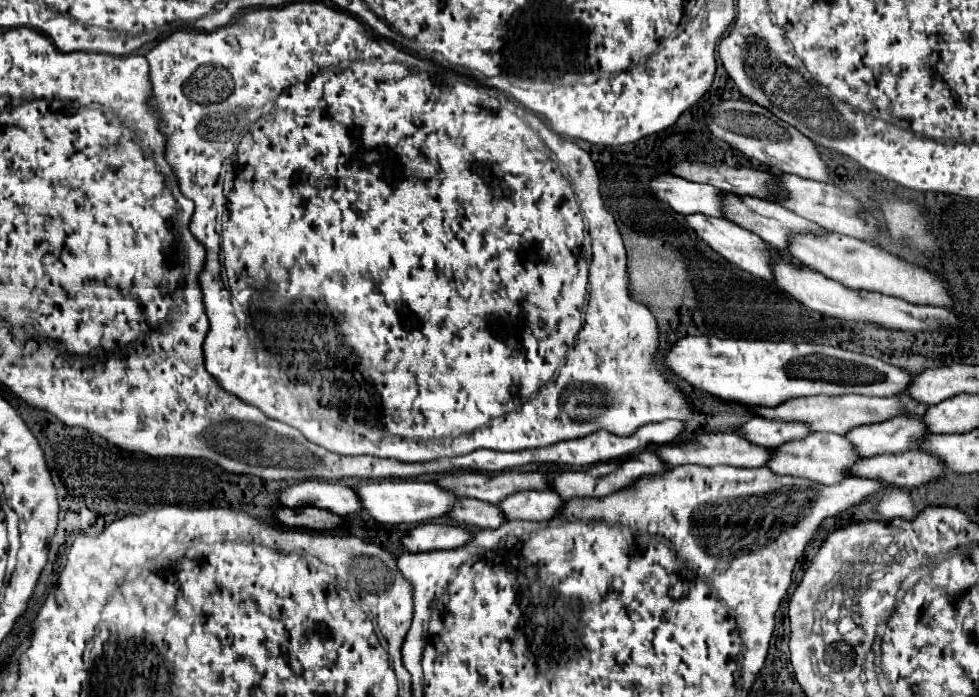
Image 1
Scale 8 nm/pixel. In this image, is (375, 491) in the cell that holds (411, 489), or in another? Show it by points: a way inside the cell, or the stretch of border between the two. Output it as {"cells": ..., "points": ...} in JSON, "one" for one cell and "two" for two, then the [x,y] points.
{"cells":"one","points":[[393,491]]}

